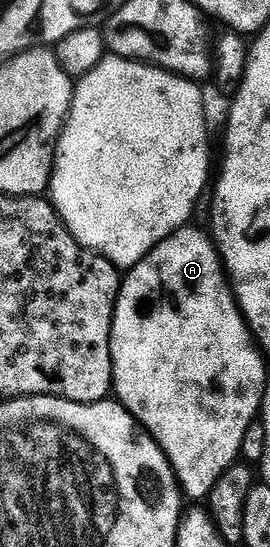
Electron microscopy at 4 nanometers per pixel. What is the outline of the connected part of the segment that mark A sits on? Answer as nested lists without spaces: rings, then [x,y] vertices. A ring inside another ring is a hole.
[[[188,226],[179,228],[172,236],[165,238],[134,268],[122,277],[119,297],[115,303],[115,317],[111,327],[111,361],[113,362],[113,392],[121,401],[123,407],[130,410],[131,415],[143,425],[144,428],[154,429],[155,419],[159,416],[159,408],[163,411],[163,420],[167,429],[161,435],[161,447],[171,467],[175,469],[175,476],[179,479],[179,487],[186,499],[191,502],[203,502],[208,499],[217,486],[217,482],[229,470],[232,464],[240,459],[243,451],[243,439],[239,436],[239,320],[243,312],[239,302],[235,299],[233,285],[223,266],[223,257],[220,256],[215,241],[206,231]],[[155,396],[163,396],[158,404]]]

